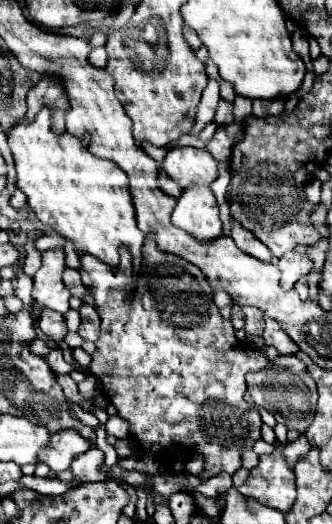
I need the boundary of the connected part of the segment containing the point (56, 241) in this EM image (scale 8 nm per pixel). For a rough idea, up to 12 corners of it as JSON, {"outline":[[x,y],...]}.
{"outline":[[54,233],[36,239],[36,249],[64,249],[64,239]]}

